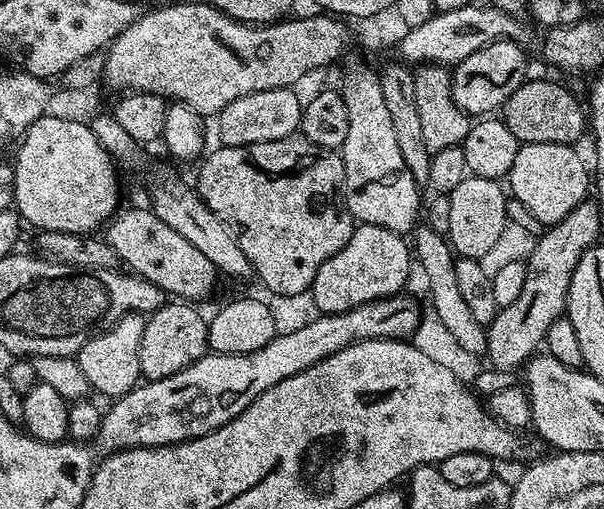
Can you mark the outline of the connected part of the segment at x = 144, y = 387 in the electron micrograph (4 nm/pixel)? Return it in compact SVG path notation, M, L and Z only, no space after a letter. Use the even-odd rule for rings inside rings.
M402 294L391 296L390 299L376 299L374 303L366 303L360 307L349 309L345 313L325 315L319 313L315 319L309 321L303 328L284 335L276 334L269 345L261 345L254 353L241 353L240 355L216 355L208 353L202 355L193 365L181 369L164 379L149 379L140 382L129 393L118 396L111 408L103 411L103 420L98 433L93 440L94 446L103 450L104 456L114 451L127 451L130 447L169 447L173 443L187 443L191 439L200 439L217 429L221 425L233 422L243 410L261 393L273 389L285 377L293 377L337 353L354 343L366 339L400 339L411 337L415 326L419 323L419 307L411 299L403 299Z

